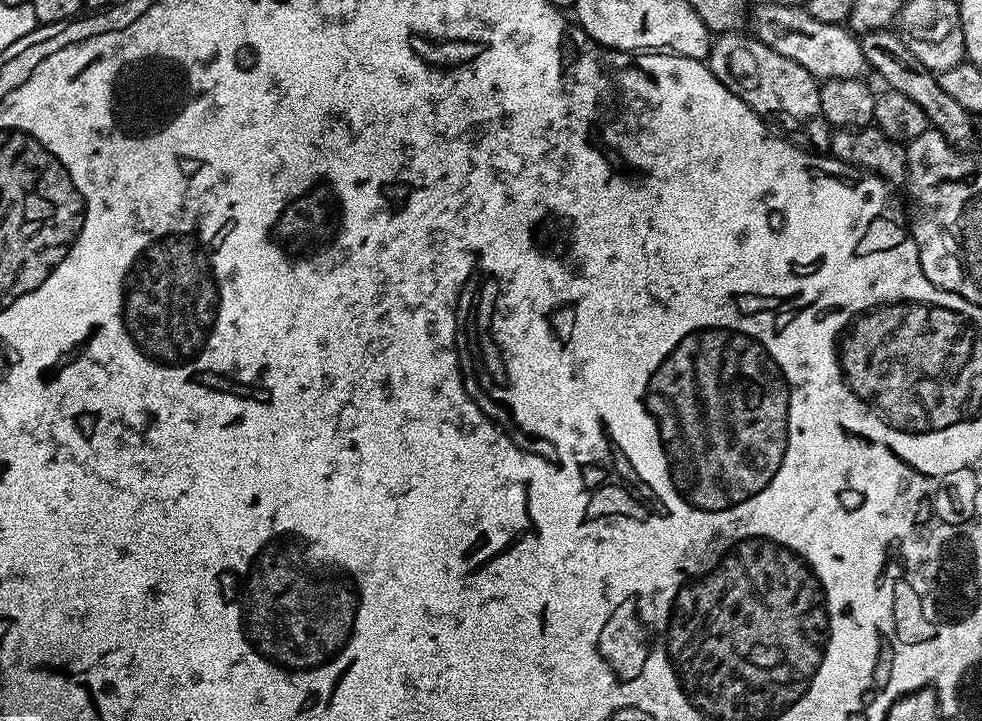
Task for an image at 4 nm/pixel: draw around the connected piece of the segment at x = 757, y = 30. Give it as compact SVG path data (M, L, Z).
M760 4L756 8L755 5L750 12L750 32L766 46L778 50L778 54L798 62L798 66L805 68L820 82L838 78L854 80L863 77L868 68L859 39L844 24L818 22L804 6Z

